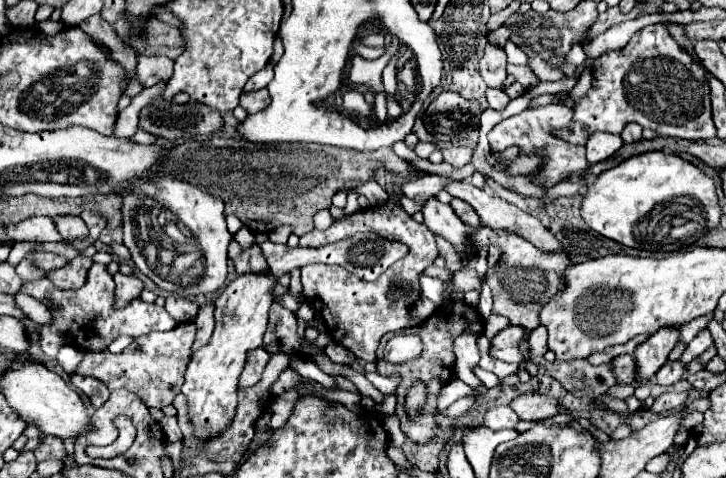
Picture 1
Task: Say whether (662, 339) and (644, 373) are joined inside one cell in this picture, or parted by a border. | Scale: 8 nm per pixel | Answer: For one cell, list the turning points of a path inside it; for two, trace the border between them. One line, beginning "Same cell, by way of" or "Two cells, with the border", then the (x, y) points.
Same cell, by way of (659, 362)

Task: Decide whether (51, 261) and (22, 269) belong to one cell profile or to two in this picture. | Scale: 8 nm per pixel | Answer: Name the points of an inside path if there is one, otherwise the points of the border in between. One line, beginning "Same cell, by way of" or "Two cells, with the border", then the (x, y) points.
Two cells, with the border (30, 256), (32, 259), (32, 263), (40, 267), (41, 270), (46, 271)

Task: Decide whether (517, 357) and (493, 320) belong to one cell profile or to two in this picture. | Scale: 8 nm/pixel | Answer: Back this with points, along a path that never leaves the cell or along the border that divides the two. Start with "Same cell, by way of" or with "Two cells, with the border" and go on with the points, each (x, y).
Two cells, with the border (490, 341), (499, 332), (501, 332), (501, 330), (505, 330), (507, 326), (511, 325)

